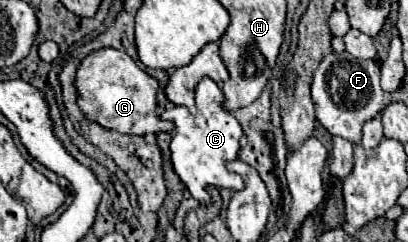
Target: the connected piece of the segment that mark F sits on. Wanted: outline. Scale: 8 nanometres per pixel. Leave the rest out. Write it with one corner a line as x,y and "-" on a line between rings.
331,52
321,60
311,82
311,96
317,120
329,130
329,134
341,136
353,144
361,138
361,124
377,116
389,102
389,96
379,86
379,64
373,60
359,60
349,56
349,52

